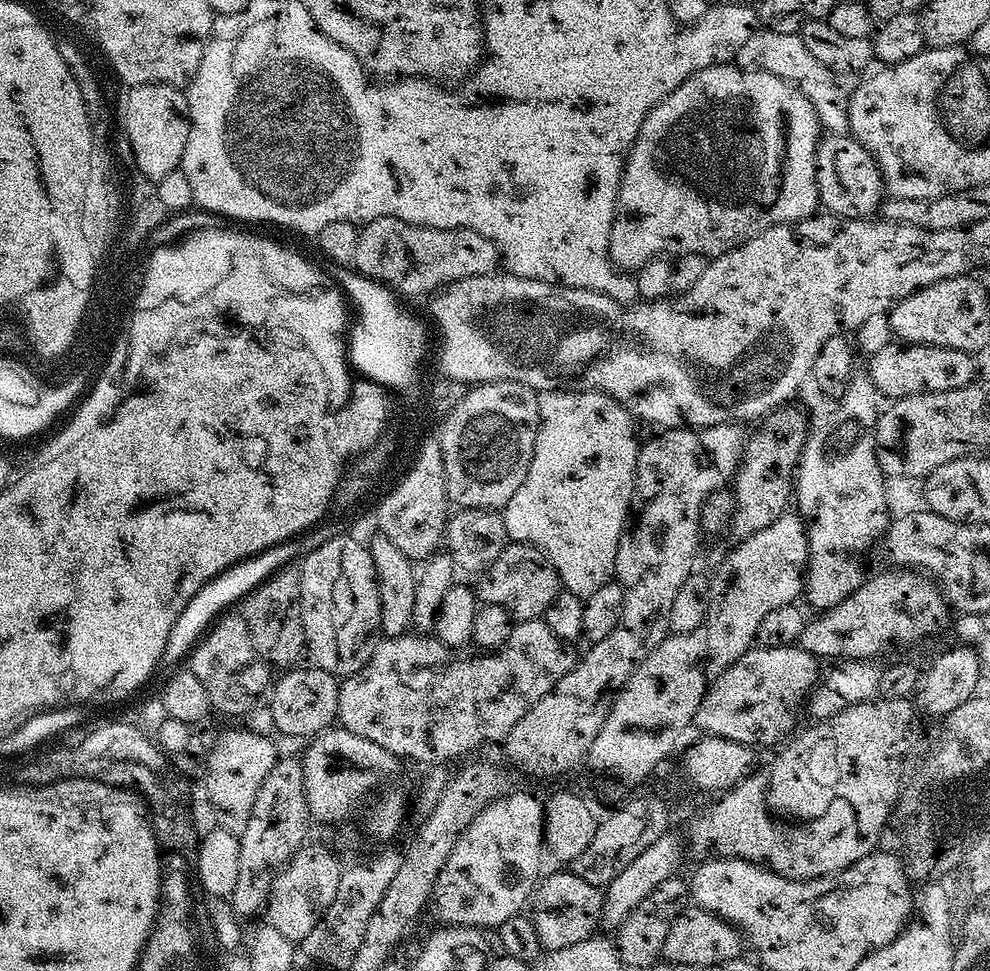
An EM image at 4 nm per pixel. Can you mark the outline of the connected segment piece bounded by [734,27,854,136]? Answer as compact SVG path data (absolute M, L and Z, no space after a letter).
M757 27L754 34L738 50L735 65L737 68L750 68L753 72L769 72L782 78L787 84L793 84L810 102L814 114L818 114L820 127L825 133L834 136L847 136L848 103L852 97L854 80L851 75L830 70L830 66L822 66L818 58L806 50L799 34L774 34L774 30Z

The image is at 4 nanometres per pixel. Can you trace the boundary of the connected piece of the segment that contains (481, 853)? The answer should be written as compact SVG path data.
M512 790L489 802L468 826L450 851L433 884L430 912L437 916L444 926L464 925L466 927L499 929L506 918L514 918L525 911L538 881L541 879L540 859L546 856L544 843L544 805L541 797L528 792Z

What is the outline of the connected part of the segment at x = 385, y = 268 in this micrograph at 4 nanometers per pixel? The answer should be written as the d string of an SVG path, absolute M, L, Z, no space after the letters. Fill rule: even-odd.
M383 216L360 228L354 267L363 276L382 282L401 297L428 298L459 279L495 273L498 253L490 238L482 238L482 234L474 230L427 228Z

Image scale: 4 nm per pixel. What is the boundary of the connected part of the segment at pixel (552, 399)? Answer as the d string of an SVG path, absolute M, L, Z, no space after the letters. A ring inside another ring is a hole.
M561 390L559 392L542 392L540 397L540 429L536 435L534 446L534 458L530 462L530 470L526 474L526 482L518 486L514 498L502 510L505 528L508 531L509 541L518 544L532 544L543 552L544 556L554 566L556 573L560 575L560 583L567 591L575 596L585 597L594 594L602 586L613 583L616 574L616 555L618 554L618 542L620 535L630 519L632 508L632 494L636 486L636 453L638 451L638 439L636 440L636 428L632 413L627 412L617 400L610 398L605 392L582 392L579 390Z

